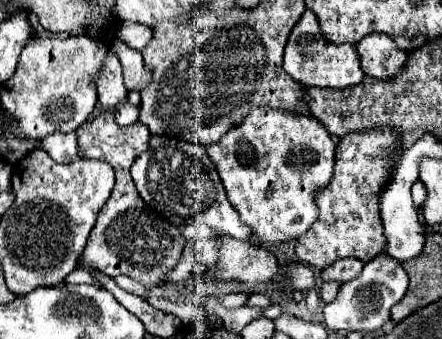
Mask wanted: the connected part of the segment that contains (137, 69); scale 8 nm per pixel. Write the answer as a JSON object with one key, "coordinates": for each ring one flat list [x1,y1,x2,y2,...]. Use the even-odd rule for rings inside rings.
{"coordinates":[[117,39,117,43,111,45,111,51,119,57,123,65,123,79,127,91,141,91,145,83,149,83,149,69,143,63,143,57,139,51,127,47,123,41]]}

